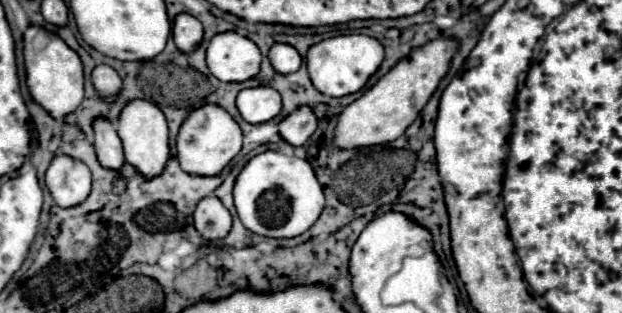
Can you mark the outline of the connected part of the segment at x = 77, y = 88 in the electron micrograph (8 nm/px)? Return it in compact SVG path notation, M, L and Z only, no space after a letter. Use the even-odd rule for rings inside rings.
M31 25L25 31L25 67L27 85L33 99L49 111L51 117L65 117L79 107L83 101L83 63L79 55L57 35L45 31L43 27Z

